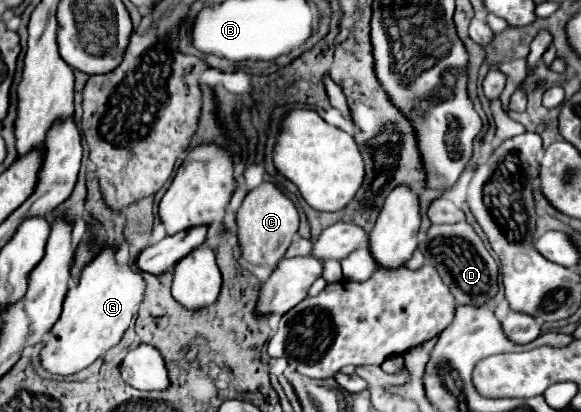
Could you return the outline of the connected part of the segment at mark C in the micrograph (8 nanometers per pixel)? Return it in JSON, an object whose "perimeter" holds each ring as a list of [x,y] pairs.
{"perimeter":[[[262,182],[258,188],[250,190],[242,200],[236,212],[236,222],[238,222],[236,236],[238,236],[240,256],[256,266],[262,264],[276,266],[298,232],[298,210],[292,204],[292,200],[284,196],[280,188],[276,188],[272,182]]]}

